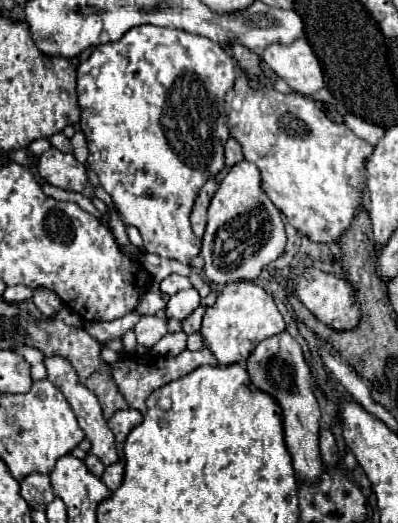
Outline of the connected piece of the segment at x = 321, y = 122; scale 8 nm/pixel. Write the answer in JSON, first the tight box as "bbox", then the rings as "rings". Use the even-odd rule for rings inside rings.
{"bbox":[226,74,374,244],"rings":[[[242,74],[226,94],[226,114],[230,136],[242,144],[244,158],[254,162],[262,172],[262,186],[286,220],[316,244],[338,244],[362,206],[366,190],[366,156],[372,154],[374,148],[358,138],[346,124],[332,122],[314,100],[298,94],[282,94],[274,88],[252,90],[246,74]]]}

